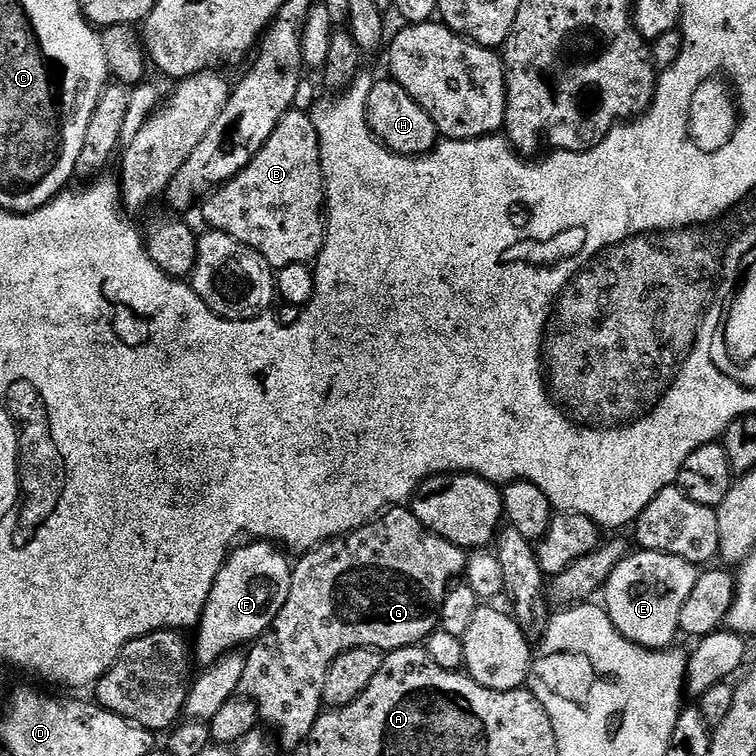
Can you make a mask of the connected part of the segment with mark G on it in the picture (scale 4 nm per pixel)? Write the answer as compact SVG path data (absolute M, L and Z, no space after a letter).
M393 506L383 514L369 520L361 528L355 528L352 532L346 532L342 536L335 536L332 540L325 540L323 544L313 548L311 552L303 553L297 559L300 561L297 564L295 561L294 567L291 569L292 585L282 610L278 610L274 622L264 632L263 636L247 649L249 652L246 652L242 688L245 693L254 694L254 699L258 705L259 719L263 723L265 720L270 727L276 728L281 742L286 747L296 748L299 744L301 747L312 733L314 722L320 717L322 705L324 704L324 691L326 690L326 674L330 670L333 661L350 648L370 648L375 646L381 650L391 650L393 648L407 648L417 642L427 641L428 637L437 631L438 625L441 623L441 608L449 589L452 588L457 578L465 575L465 569L468 567L468 555L469 553L465 549L452 544L446 538L434 535L430 529L422 526L420 519L404 506Z

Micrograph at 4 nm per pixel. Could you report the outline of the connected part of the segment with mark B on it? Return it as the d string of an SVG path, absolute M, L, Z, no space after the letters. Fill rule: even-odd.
M290 110L280 119L274 134L270 134L264 143L264 149L234 179L225 181L203 201L204 216L215 231L225 232L238 242L249 244L276 270L292 263L308 264L315 261L324 249L326 235L326 185L324 160L320 156L320 135L315 119L309 113L307 116L304 112L296 111Z

